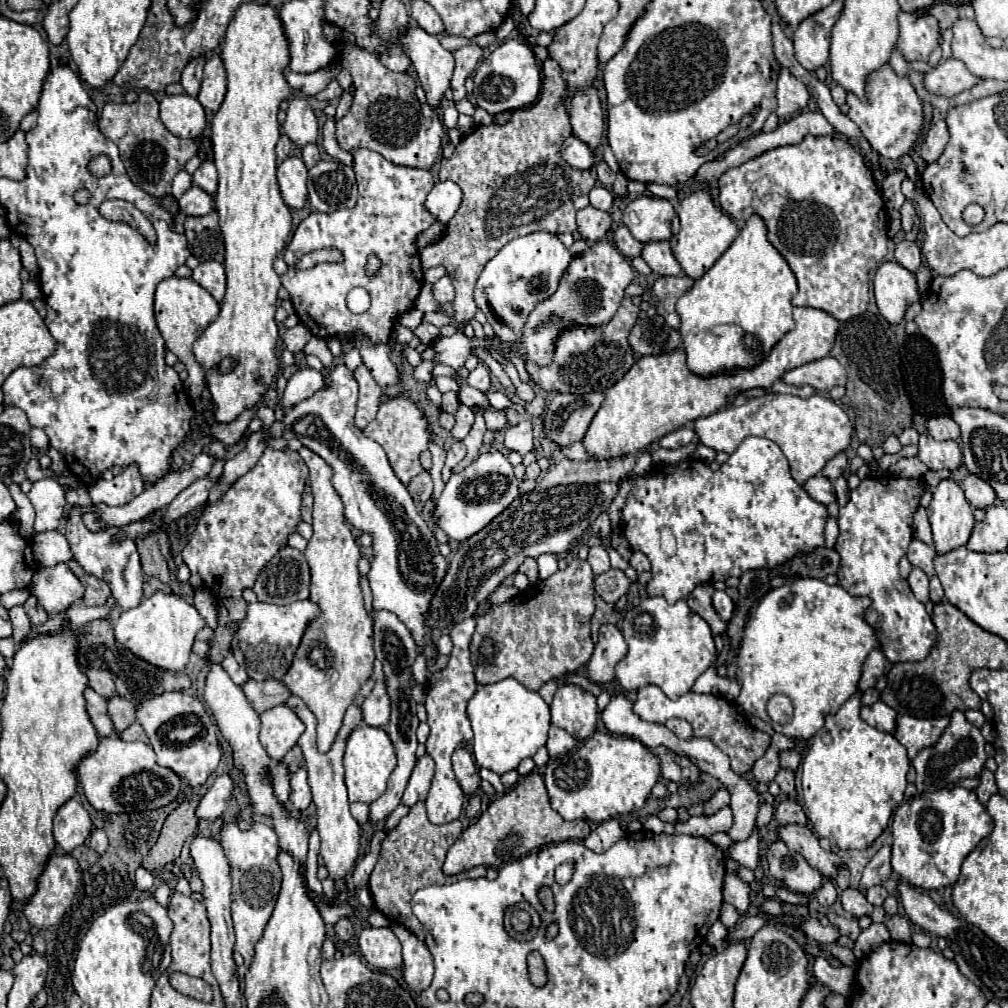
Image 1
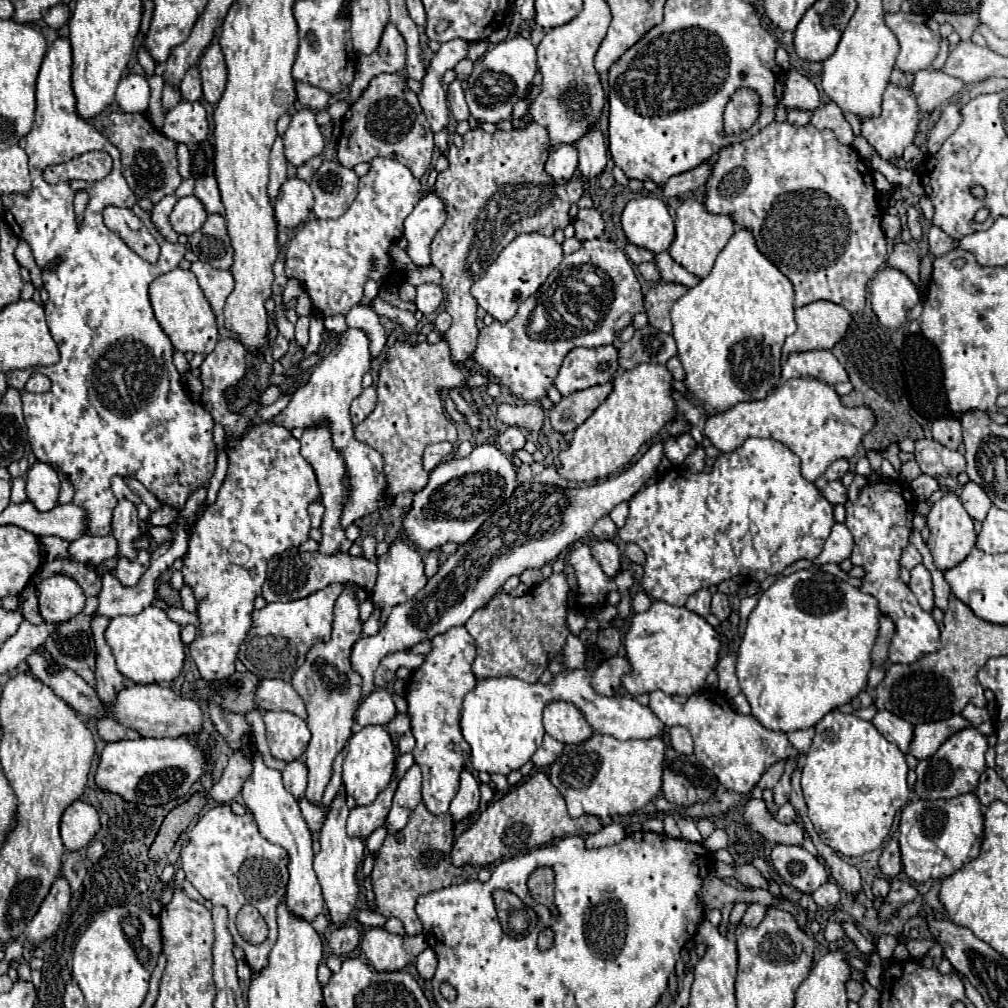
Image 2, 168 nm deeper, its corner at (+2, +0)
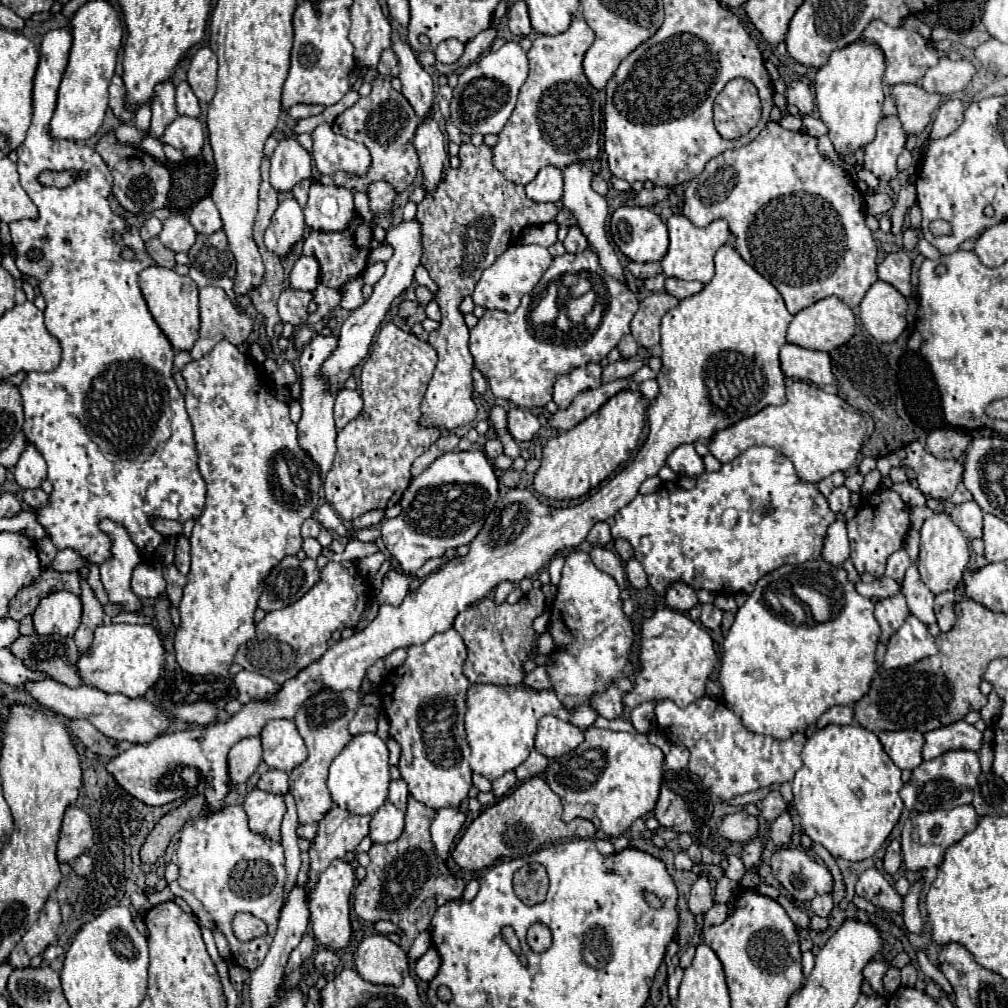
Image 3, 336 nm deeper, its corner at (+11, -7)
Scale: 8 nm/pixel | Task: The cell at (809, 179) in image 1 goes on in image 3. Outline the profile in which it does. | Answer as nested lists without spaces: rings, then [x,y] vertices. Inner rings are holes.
[[[768,122],[768,126],[746,146],[742,148],[736,148],[736,150],[726,150],[718,156],[714,156],[704,172],[700,176],[696,176],[694,180],[688,182],[686,186],[686,192],[684,192],[684,216],[694,224],[694,226],[708,226],[712,220],[718,220],[718,218],[724,218],[730,226],[730,232],[734,234],[736,238],[736,250],[738,254],[754,268],[758,270],[766,280],[770,280],[778,292],[782,294],[784,302],[786,302],[786,308],[790,314],[796,314],[800,312],[802,308],[818,302],[818,300],[824,300],[828,296],[836,296],[840,298],[844,304],[848,304],[850,308],[856,308],[866,290],[878,280],[876,276],[877,269],[877,255],[878,247],[874,238],[872,238],[872,232],[870,228],[866,226],[866,216],[864,216],[864,196],[862,192],[856,188],[856,182],[850,178],[850,174],[846,170],[842,170],[840,166],[836,166],[832,160],[828,160],[826,156],[820,154],[818,150],[818,138],[812,138],[804,132],[790,132],[790,130],[784,130],[778,122]]]

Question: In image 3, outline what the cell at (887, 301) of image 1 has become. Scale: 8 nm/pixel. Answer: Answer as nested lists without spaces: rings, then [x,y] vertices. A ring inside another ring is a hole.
[[[876,280],[860,304],[860,320],[878,342],[894,342],[906,328],[906,298],[888,282]]]

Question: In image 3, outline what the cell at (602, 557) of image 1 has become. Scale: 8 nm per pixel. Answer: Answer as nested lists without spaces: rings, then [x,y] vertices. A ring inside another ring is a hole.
[[[594,546],[590,550],[590,560],[594,562],[594,566],[606,574],[610,574],[620,586],[626,586],[626,576],[624,576],[624,568],[622,568],[622,560],[618,558],[618,554],[614,554],[608,548],[602,546]]]

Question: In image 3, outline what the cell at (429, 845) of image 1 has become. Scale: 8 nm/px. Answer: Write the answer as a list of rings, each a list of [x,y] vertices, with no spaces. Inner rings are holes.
[[[410,796],[406,828],[402,836],[390,844],[372,844],[368,850],[368,876],[354,890],[356,914],[368,922],[394,922],[402,930],[402,948],[410,948],[414,938],[428,928],[428,922],[440,902],[448,902],[448,898],[460,898],[466,886],[462,878],[454,878],[430,840],[430,824],[434,816],[436,812],[432,808],[426,808]]]

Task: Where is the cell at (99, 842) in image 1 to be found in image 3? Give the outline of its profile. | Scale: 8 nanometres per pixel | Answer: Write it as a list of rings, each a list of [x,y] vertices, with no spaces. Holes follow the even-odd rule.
[[[82,854],[82,856],[78,856],[78,858],[74,860],[72,868],[76,870],[78,876],[88,876],[88,874],[92,872],[92,858],[90,858],[88,854]]]

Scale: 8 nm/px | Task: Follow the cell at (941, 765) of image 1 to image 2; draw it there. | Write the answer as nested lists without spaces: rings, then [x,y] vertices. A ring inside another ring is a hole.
[[[969,727],[951,735],[935,755],[919,761],[915,769],[917,771],[915,793],[921,799],[951,799],[951,797],[975,791],[979,783],[979,775],[987,769],[985,751],[987,751],[987,739],[975,727]]]

